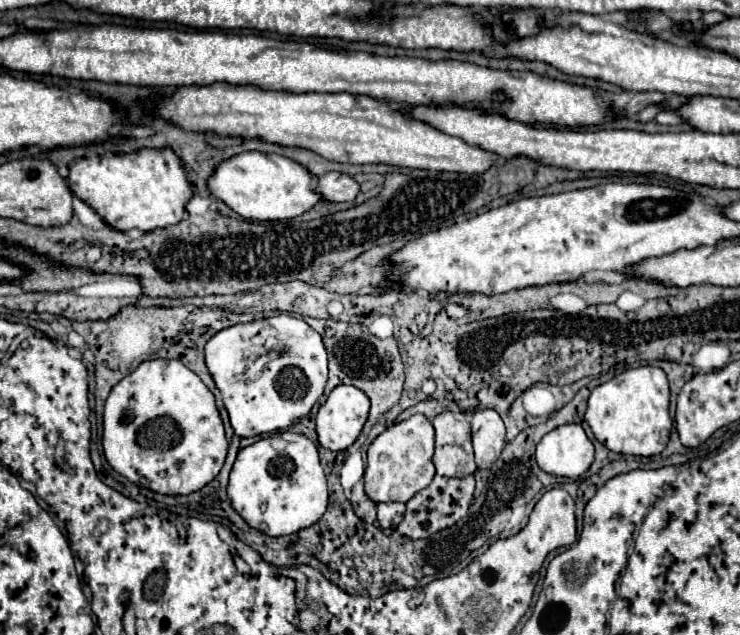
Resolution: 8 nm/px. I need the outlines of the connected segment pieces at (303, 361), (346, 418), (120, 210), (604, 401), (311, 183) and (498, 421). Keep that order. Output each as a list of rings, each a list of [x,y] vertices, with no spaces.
[[[292,314],[220,330],[206,344],[206,366],[222,392],[234,432],[242,438],[284,430],[304,418],[324,394],[326,348],[320,334]]]
[[[344,384],[336,386],[326,398],[326,402],[320,406],[316,416],[316,432],[320,446],[326,450],[346,450],[348,446],[352,446],[354,440],[360,436],[360,430],[368,418],[368,410],[370,410],[370,400],[362,390]]]
[[[140,148],[130,154],[110,154],[82,158],[70,164],[70,190],[94,208],[116,230],[154,230],[178,224],[186,214],[186,204],[194,196],[180,160],[172,148]]]
[[[640,366],[626,370],[592,390],[588,398],[586,422],[596,440],[612,452],[630,456],[656,456],[666,448],[668,432],[672,428],[668,406],[670,390],[662,368]]]
[[[242,152],[224,160],[208,178],[214,198],[226,202],[246,220],[288,220],[314,208],[322,196],[314,190],[316,178],[292,158],[262,152]]]
[[[486,408],[472,412],[470,424],[472,424],[472,444],[476,464],[478,468],[490,468],[506,444],[504,422],[496,410]]]

